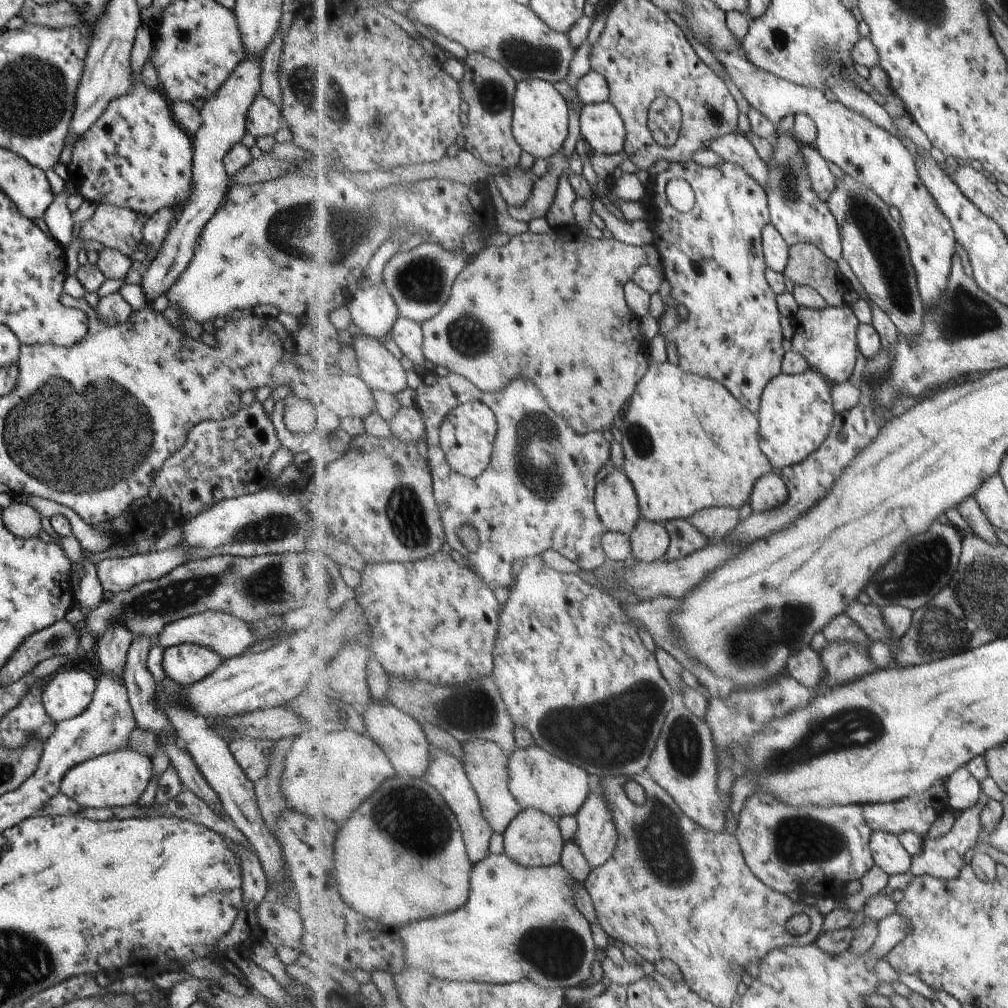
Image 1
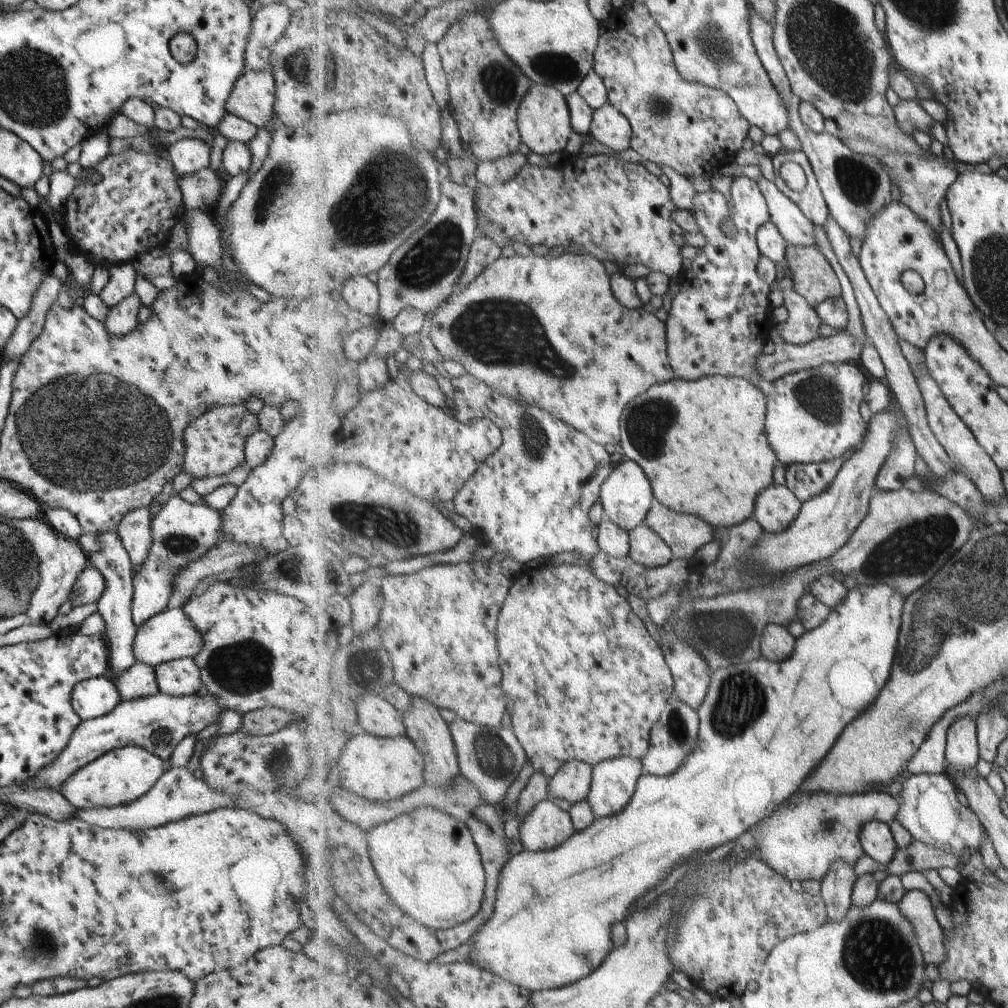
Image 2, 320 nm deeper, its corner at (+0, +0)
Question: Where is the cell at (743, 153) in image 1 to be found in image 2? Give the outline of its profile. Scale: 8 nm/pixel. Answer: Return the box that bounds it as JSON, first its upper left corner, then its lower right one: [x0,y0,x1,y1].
[757,177,819,249]

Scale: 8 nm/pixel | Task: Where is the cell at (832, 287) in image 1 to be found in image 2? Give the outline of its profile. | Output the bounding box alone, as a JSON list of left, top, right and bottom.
[786,246,842,309]

